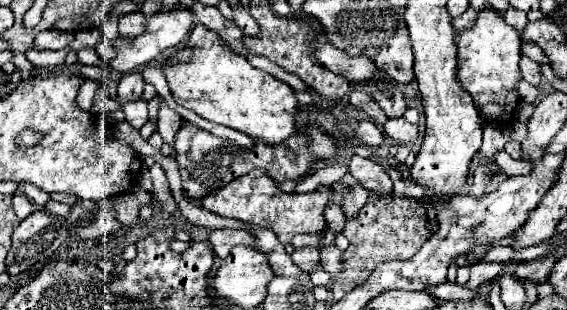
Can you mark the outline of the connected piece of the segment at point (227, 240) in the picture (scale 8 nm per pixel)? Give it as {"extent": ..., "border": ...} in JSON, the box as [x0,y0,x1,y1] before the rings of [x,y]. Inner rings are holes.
{"extent":[209,230,255,258],"border":[[[211,230],[209,232],[209,242],[217,258],[227,258],[229,248],[243,244],[243,246],[255,246],[255,238],[247,230]]]}

